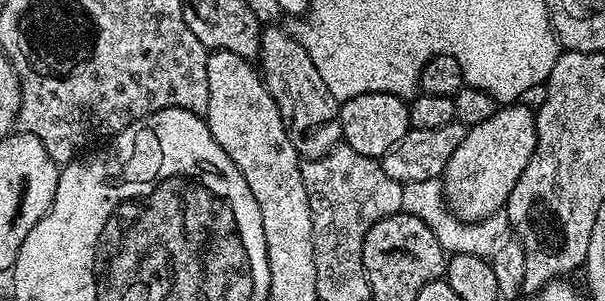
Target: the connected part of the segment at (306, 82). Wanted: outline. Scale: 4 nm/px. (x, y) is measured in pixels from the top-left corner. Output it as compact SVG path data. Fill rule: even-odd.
M265 26L260 32L258 67L262 72L262 78L270 97L274 97L278 101L288 99L288 107L286 103L288 136L301 160L317 159L330 153L330 149L342 139L340 134L340 103L332 96L330 89L326 89L326 81L322 81L318 69L314 69L314 61L310 61L310 53L306 53L299 38L293 32L291 35L290 32L283 31L280 27Z

